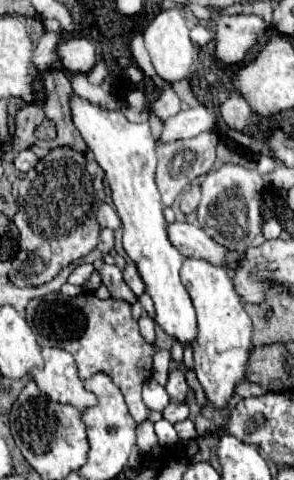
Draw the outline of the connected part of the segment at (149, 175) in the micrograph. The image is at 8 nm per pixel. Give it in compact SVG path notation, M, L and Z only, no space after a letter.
M75 93L69 99L69 107L73 125L81 133L87 147L93 151L95 161L107 173L113 203L123 221L123 249L135 261L139 275L145 281L147 293L155 301L155 321L167 335L179 339L181 343L193 343L197 335L195 309L179 277L179 269L185 257L171 245L167 237L163 203L155 185L157 155L149 123L131 123L120 110L111 111L103 105L95 105Z

